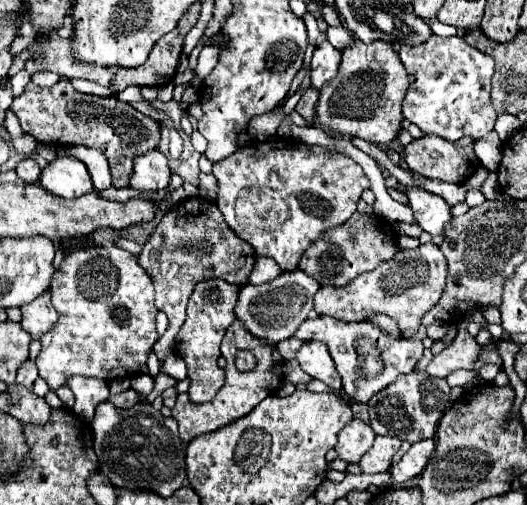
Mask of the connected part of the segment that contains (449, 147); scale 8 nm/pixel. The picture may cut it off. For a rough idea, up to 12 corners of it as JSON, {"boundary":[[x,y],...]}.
{"boundary":[[426,134],[404,148],[412,172],[464,184],[480,168],[472,138]]}

